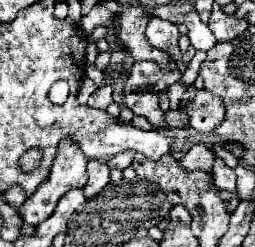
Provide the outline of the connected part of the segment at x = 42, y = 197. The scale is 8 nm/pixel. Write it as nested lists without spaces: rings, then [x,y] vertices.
[[[63,141],[63,143],[59,145],[59,149],[57,149],[57,155],[55,155],[55,161],[53,161],[53,165],[51,165],[51,171],[49,171],[47,181],[41,183],[39,189],[37,189],[29,199],[25,199],[25,203],[17,209],[19,217],[21,217],[27,225],[37,225],[37,223],[45,221],[47,217],[51,217],[51,213],[53,213],[57,201],[61,199],[61,195],[65,195],[65,193],[71,191],[71,189],[81,189],[81,187],[85,187],[85,183],[87,183],[87,169],[85,169],[85,167],[87,167],[87,159],[85,159],[85,155],[81,153],[81,149],[77,147],[77,143],[73,143],[73,141]]]

